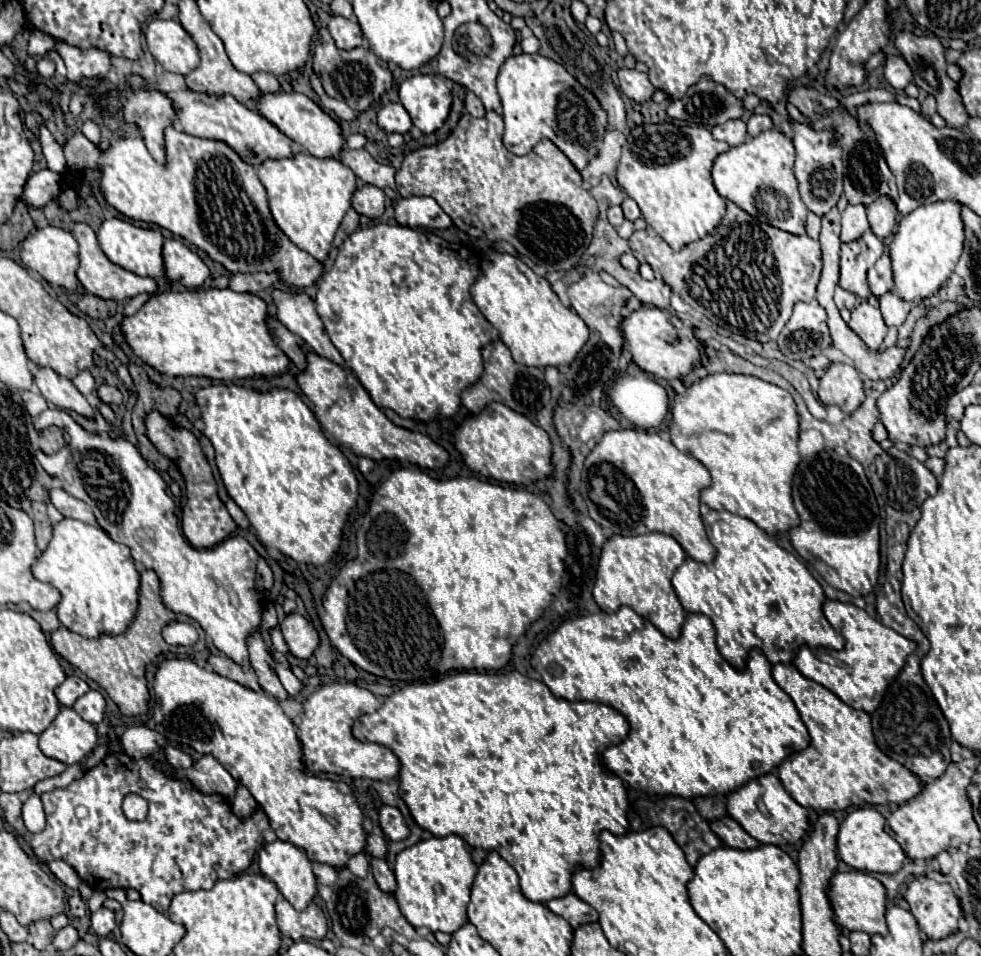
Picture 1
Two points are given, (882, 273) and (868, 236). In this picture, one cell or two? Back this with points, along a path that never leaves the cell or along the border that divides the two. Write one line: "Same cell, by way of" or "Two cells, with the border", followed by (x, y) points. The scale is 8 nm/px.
Two cells, with the border (873, 295), (868, 284), (867, 273), (870, 271), (870, 268), (872, 268), (872, 266), (874, 266), (874, 264), (883, 256), (883, 253), (887, 252)

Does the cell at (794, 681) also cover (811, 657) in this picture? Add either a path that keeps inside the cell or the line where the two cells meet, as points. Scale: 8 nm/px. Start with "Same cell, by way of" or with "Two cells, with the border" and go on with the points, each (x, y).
Two cells, with the border (793, 663), (806, 678), (814, 680), (814, 682), (821, 684), (824, 688), (829, 688), (842, 702), (846, 703)

